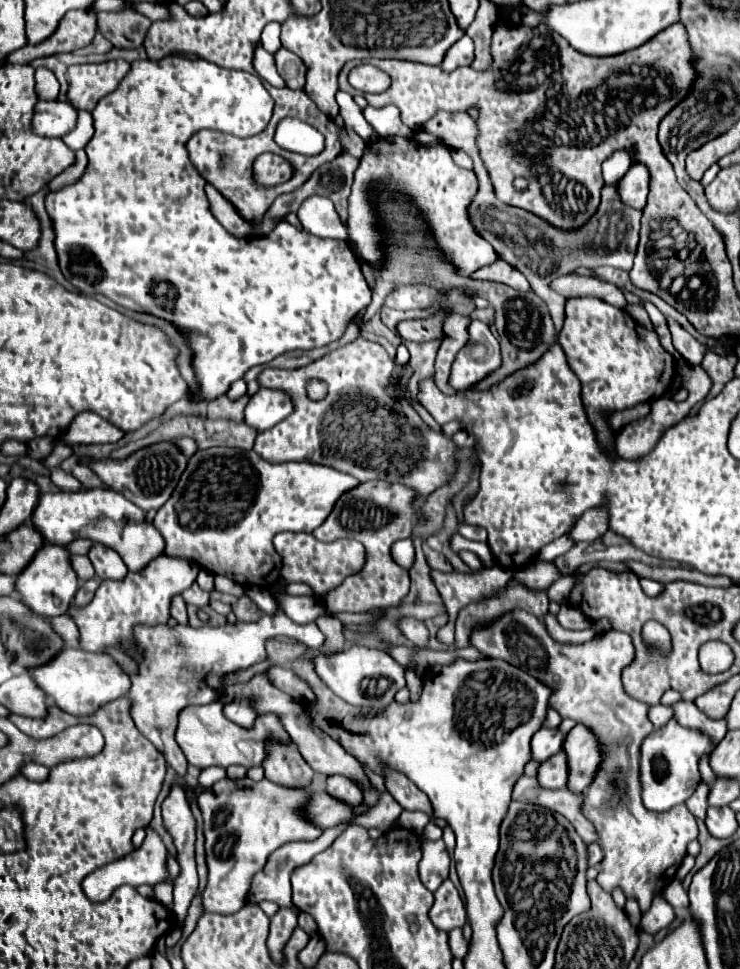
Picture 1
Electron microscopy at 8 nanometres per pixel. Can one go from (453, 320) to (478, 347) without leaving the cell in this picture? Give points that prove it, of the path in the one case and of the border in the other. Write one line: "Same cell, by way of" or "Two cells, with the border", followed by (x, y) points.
Two cells, with the border (457, 392), (448, 383), (448, 379), (455, 356), (469, 342), (467, 328), (469, 328), (471, 319)

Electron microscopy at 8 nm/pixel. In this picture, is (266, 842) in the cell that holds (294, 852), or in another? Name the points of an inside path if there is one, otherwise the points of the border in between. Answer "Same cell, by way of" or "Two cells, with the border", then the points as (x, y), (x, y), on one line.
Two cells, with the border (248, 902), (248, 895), (254, 875), (264, 869), (270, 855), (274, 851), (288, 843), (301, 840), (315, 841), (318, 837)

